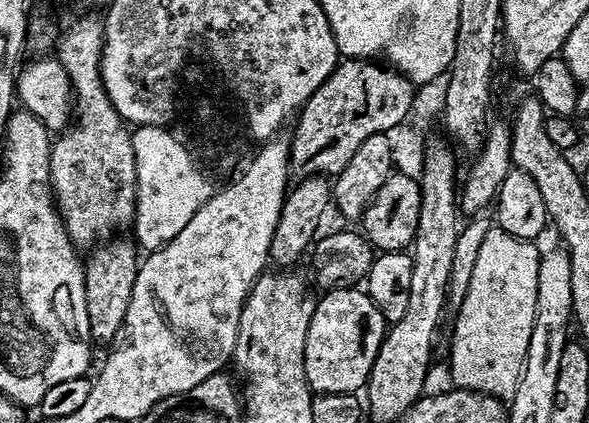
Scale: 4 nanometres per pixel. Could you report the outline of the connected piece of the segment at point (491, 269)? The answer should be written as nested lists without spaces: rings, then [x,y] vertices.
[[[493,227],[485,240],[481,242],[481,251],[477,251],[477,263],[473,266],[473,279],[469,279],[469,291],[465,291],[465,299],[461,303],[458,313],[454,314],[455,330],[451,333],[451,382],[456,389],[468,389],[484,393],[496,399],[510,399],[515,394],[515,388],[519,382],[519,376],[523,370],[525,351],[529,347],[529,335],[533,331],[533,319],[535,318],[535,300],[537,299],[537,267],[541,256],[535,241],[522,241],[513,235],[509,235],[504,229]]]

